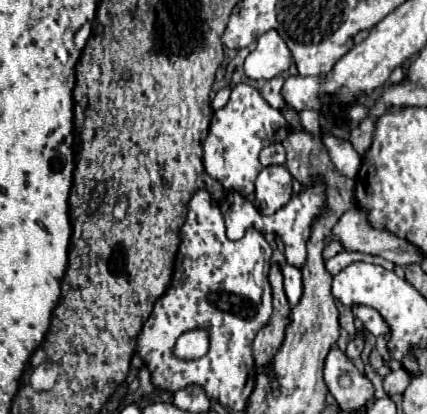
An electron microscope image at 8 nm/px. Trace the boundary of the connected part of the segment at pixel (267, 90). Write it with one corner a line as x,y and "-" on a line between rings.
276,76
276,78
272,78
272,80
266,80
266,82
262,82
260,94
264,96
264,100
266,100
272,108
276,108
276,110
280,110
280,112
286,112
290,106
284,102
284,98
282,98
282,94
280,94
282,84
284,84
284,78
282,78
282,76

